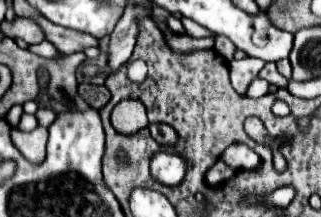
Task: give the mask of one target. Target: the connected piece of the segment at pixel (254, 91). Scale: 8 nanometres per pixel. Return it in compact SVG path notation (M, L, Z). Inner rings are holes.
M256 76L256 78L250 82L250 86L248 86L248 90L246 90L246 96L250 96L250 98L262 98L264 94L268 94L268 90L270 90L270 84L268 84L264 78Z

